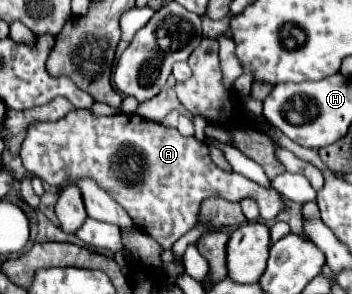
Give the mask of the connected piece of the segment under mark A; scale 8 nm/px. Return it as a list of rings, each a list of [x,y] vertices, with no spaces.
[[[90,110],[68,112],[62,120],[30,124],[26,138],[22,142],[20,158],[24,168],[48,182],[50,186],[62,188],[66,182],[76,182],[82,178],[94,180],[102,190],[106,190],[114,200],[130,214],[136,228],[152,236],[164,250],[170,250],[172,244],[182,238],[188,230],[194,228],[200,202],[210,196],[220,196],[230,202],[238,202],[246,196],[252,196],[260,206],[260,218],[264,222],[274,220],[282,210],[282,196],[270,188],[262,188],[256,182],[244,178],[236,172],[224,172],[210,160],[210,150],[206,142],[196,140],[196,136],[182,136],[176,128],[168,128],[160,122],[140,118],[136,114],[116,114],[116,116],[96,116]]]

